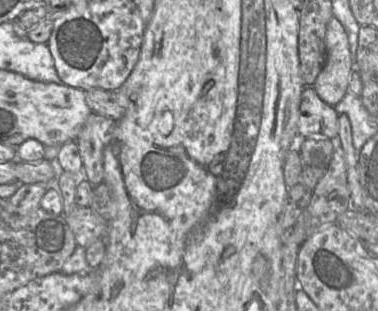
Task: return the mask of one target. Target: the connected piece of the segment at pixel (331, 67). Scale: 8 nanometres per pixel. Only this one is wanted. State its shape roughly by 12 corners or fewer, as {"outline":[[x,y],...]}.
{"outline":[[334,16],[326,62],[312,87],[335,106],[353,71],[348,35]]}

